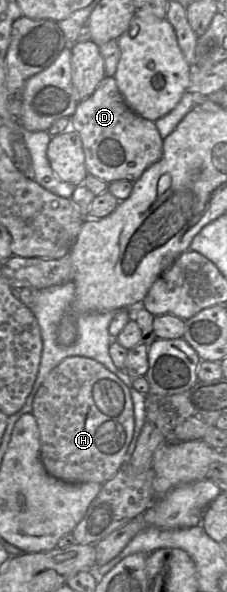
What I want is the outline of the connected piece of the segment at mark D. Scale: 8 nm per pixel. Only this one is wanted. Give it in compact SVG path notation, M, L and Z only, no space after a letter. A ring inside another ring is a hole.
M105 76L93 94L79 101L70 117L70 128L81 138L88 174L106 183L116 180L133 183L162 157L163 139L155 122L141 117L128 106L114 77Z

